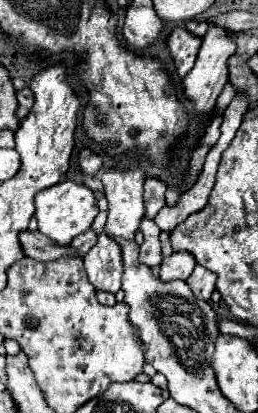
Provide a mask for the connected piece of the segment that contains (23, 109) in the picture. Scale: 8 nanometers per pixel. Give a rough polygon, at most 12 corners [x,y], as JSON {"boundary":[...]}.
{"boundary":[[28,86],[18,90],[18,118],[30,112],[34,96]]}

